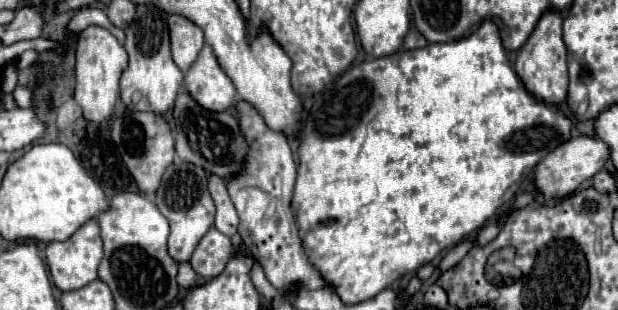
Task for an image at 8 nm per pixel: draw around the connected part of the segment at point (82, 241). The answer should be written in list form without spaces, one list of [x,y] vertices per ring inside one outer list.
[[[89,219],[83,227],[79,227],[79,231],[75,231],[75,235],[71,235],[67,241],[53,241],[47,245],[45,249],[45,259],[51,271],[51,279],[53,283],[61,289],[61,291],[73,291],[73,289],[81,289],[87,283],[97,279],[97,269],[99,269],[99,261],[103,257],[103,243],[99,237],[99,225],[97,219]]]

